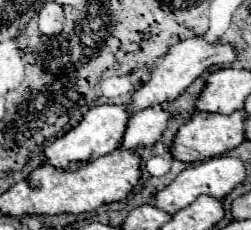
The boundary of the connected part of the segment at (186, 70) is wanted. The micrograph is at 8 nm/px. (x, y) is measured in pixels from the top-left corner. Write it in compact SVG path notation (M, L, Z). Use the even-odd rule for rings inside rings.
M193 37L193 39L185 39L181 43L177 43L175 47L171 47L163 57L161 63L157 63L153 67L153 71L149 73L147 81L143 83L141 89L137 89L127 105L127 109L131 113L143 111L147 107L153 105L163 105L169 103L173 99L177 99L179 95L183 95L187 91L187 87L209 67L213 65L221 65L221 63L231 63L235 59L235 49L231 45L211 45L207 41L203 41L203 37Z

